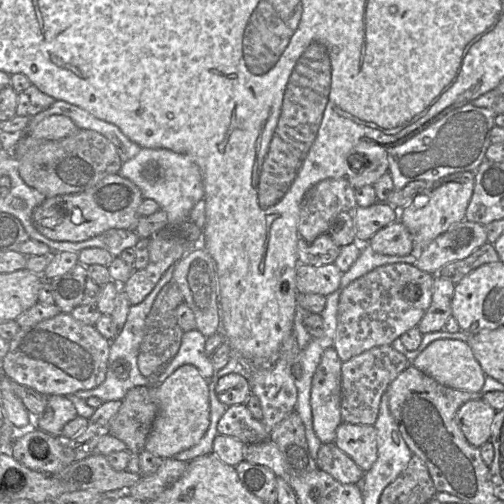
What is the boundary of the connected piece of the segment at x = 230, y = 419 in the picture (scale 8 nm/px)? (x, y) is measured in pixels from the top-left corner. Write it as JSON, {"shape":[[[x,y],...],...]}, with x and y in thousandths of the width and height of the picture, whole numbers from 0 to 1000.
{"shape":[[[486,800],[452,806],[433,837],[431,855],[433,861],[460,865],[488,883],[536,867],[524,841],[500,825]]]}

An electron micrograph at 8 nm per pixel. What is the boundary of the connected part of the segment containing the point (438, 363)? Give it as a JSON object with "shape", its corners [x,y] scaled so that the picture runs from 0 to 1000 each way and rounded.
{"shape":[[[905,673],[857,677],[815,724],[877,764],[929,778],[954,780],[964,746],[933,687]]]}

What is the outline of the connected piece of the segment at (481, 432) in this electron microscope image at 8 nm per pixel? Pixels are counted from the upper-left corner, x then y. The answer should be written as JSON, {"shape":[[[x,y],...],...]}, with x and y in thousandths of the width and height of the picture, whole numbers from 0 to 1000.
{"shape":[[[954,788],[931,794],[909,810],[905,835],[933,883],[950,889],[970,875],[982,819]]]}

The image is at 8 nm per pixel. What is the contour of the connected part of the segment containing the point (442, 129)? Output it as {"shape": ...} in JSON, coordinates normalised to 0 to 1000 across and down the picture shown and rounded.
{"shape":[[[927,206],[901,216],[845,258],[810,272],[808,282],[768,294],[770,339],[784,377],[819,359],[867,361],[905,341],[942,341],[964,315],[964,300],[976,284],[982,230],[972,214]]]}

